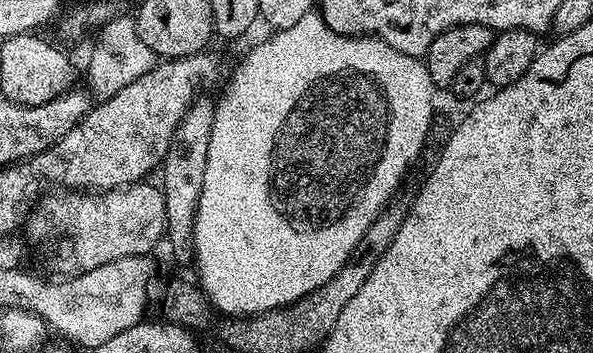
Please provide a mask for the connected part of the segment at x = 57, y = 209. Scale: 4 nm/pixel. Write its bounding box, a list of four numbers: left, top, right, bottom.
[25,183,166,278]

